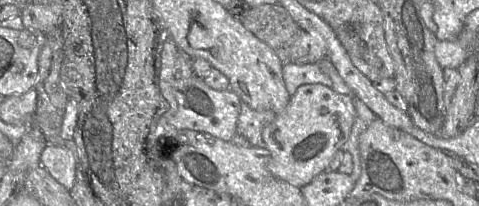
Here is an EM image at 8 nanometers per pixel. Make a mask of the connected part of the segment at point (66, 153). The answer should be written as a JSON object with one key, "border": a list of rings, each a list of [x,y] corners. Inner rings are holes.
{"border":[[[46,144],[40,155],[40,165],[65,189],[73,187],[77,154],[69,148]]]}

